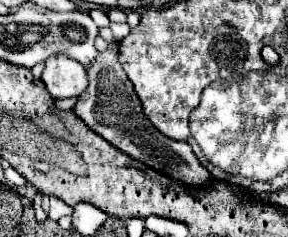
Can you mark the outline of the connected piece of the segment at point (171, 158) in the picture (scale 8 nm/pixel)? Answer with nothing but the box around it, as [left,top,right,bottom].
[74,44,216,188]

